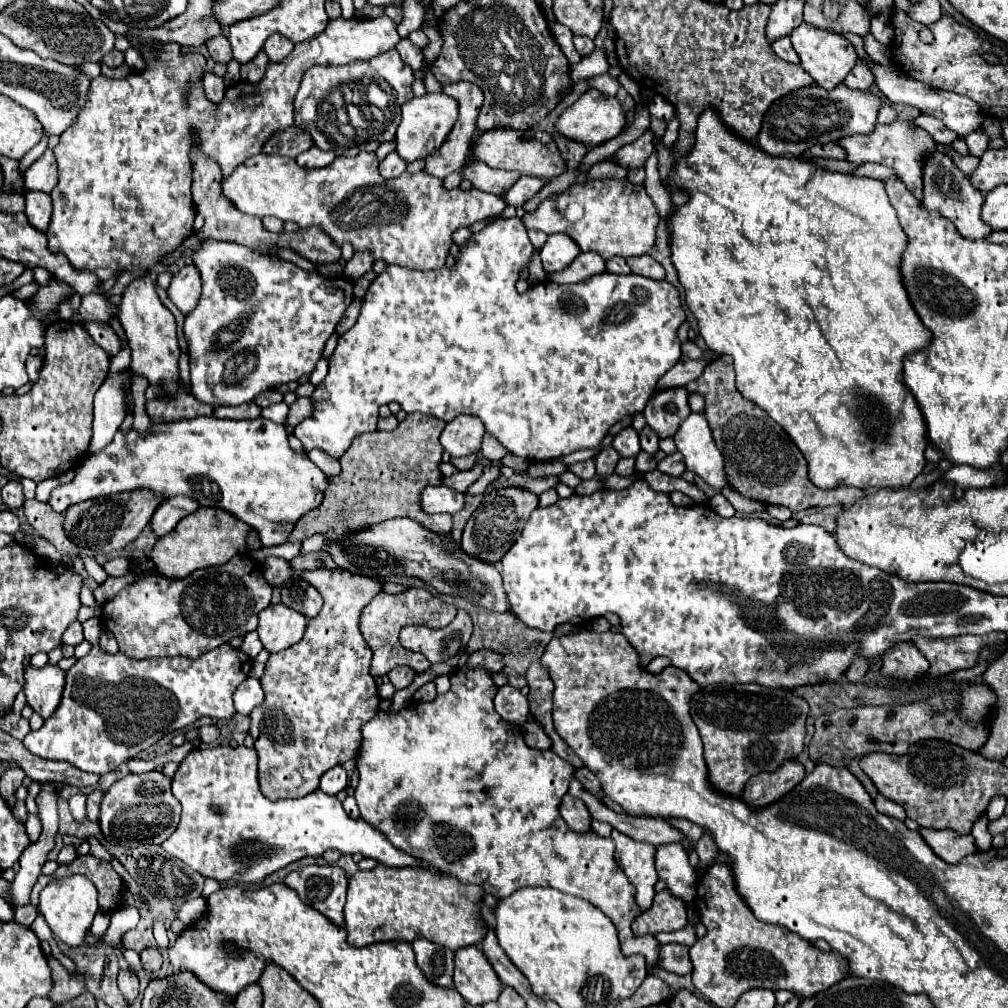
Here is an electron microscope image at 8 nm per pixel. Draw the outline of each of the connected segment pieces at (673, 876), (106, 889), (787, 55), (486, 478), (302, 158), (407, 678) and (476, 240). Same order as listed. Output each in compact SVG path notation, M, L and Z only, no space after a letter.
M670 843L656 849L656 871L658 877L668 883L668 889L676 897L682 897L684 903L694 899L698 875L696 869L690 867L688 851L680 843Z
M82 855L82 857L76 857L68 865L60 865L52 877L62 879L70 875L88 877L98 889L100 905L122 905L122 893L124 893L122 879L108 861L96 859L92 855Z
M782 37L782 39L774 41L774 43L772 43L772 49L774 49L774 53L776 53L780 59L784 59L784 61L788 61L788 63L798 63L798 55L794 53L794 47L792 47L792 43L790 43L788 37Z
M488 467L488 469L484 469L484 475L468 489L468 493L470 493L470 495L484 493L484 489L486 489L492 481L496 481L498 477L500 477L500 469L498 469L498 467Z
M314 145L312 149L300 153L300 155L296 157L296 163L298 163L300 167L308 167L308 169L316 169L316 167L318 167L318 169L320 169L320 167L330 165L334 159L336 159L336 153L334 153L334 151L322 151L322 149L318 149L318 147Z
M394 667L390 673L388 673L388 677L390 677L390 681L392 681L392 685L396 687L396 689L404 689L404 687L408 687L412 681L414 681L414 671L412 669L406 669L406 667Z
M514 217L514 219L496 219L494 223L486 225L480 233L472 233L470 239L460 247L458 259L452 269L442 267L436 271L418 271L418 269L408 269L408 267L398 267L398 265L386 267L386 271L380 273L376 277L376 281L370 285L356 325L338 339L338 345L336 345L332 357L328 359L328 375L310 395L312 415L306 417L302 423L298 423L292 431L302 441L304 449L306 451L322 449L336 459L342 457L356 435L366 433L366 431L376 431L380 405L388 405L392 401L400 403L400 407L406 413L418 411L418 413L434 415L442 421L452 421L460 413L476 415L482 419L486 431L490 435L494 435L512 455L524 457L528 461L550 461L550 459L558 459L558 457L570 455L580 449L598 447L614 423L618 423L626 415L642 413L646 399L656 389L656 381L668 369L672 369L680 361L680 355L682 355L676 331L686 317L684 317L678 289L668 281L654 281L654 279L642 277L642 275L634 275L634 273L614 275L614 273L604 271L582 283L558 285L552 281L544 281L544 283L532 285L526 293L518 293L516 290L518 271L528 265L532 253L534 253L534 247L528 241L524 223L518 217Z

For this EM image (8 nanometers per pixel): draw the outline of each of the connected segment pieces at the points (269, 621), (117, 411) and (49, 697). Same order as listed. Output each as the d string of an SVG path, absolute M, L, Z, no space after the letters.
M270 605L260 613L258 637L266 651L278 653L298 643L306 631L306 617L286 605Z
M114 373L96 391L90 453L100 453L114 439L122 417L126 417L124 387L130 383L130 377L130 373Z
M46 663L44 667L24 667L24 693L28 705L44 719L54 713L64 689L64 671L58 665Z

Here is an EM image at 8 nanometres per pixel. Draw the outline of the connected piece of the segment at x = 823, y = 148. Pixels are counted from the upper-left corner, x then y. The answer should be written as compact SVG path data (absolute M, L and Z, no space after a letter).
M826 143L826 145L814 145L810 149L812 155L816 157L824 157L824 159L846 159L844 149L838 143Z

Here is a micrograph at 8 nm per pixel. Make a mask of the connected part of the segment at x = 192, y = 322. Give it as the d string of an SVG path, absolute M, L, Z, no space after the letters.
M208 239L192 253L192 261L202 277L202 297L194 311L186 315L184 337L188 339L192 395L202 403L250 403L266 389L310 375L316 361L322 357L324 343L352 303L354 283L350 279L328 279L320 273L304 271L290 261L254 253L238 243Z

